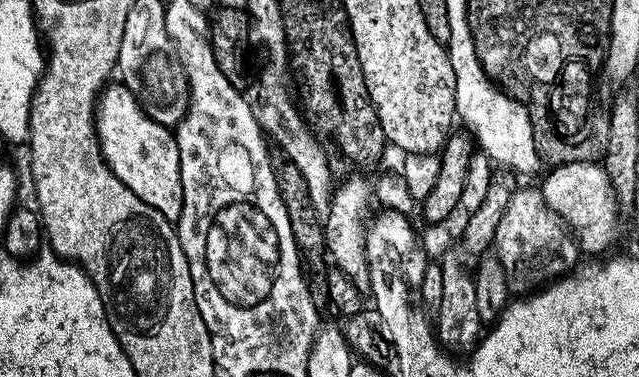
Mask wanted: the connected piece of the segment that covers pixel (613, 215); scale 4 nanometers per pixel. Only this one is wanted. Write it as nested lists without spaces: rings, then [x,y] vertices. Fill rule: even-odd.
[[[593,160],[554,165],[539,189],[543,201],[572,230],[584,254],[597,254],[605,251],[619,236],[618,199],[611,187],[611,179],[602,165]]]

